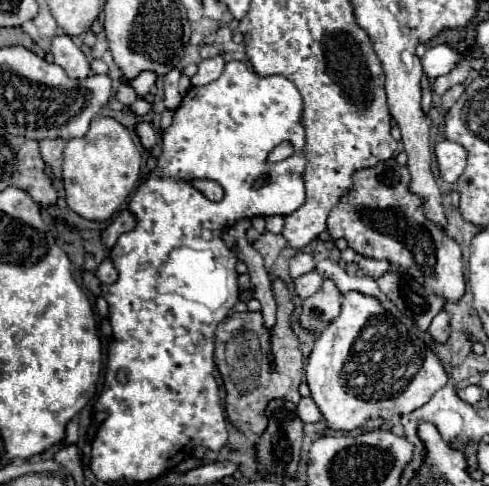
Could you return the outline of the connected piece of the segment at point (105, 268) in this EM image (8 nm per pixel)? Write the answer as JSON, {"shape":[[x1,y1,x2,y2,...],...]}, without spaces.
{"shape":[[104,260,104,262,98,266,96,276,98,276,98,280,100,280,102,284,114,284,116,278,118,278,118,272,114,270,114,266,112,266,110,260]]}

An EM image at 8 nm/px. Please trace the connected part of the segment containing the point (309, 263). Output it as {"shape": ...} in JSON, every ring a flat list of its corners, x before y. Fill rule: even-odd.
{"shape":[[298,252,292,260,290,260,290,276,292,278,298,278,310,270,314,270,316,262,314,262,314,256,308,254,308,252]]}

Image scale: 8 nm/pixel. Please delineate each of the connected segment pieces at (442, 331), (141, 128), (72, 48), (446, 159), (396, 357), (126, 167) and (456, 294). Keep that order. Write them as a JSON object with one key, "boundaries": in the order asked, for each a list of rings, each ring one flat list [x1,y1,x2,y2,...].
{"boundaries":[[[440,310,440,312,434,316,428,332,432,334,432,338,434,338,436,342,446,342,446,340,448,340,448,334,450,334,450,314,448,314,446,310]],[[140,122,140,124,136,126,136,132,138,132,140,142,142,142,142,146,144,146,146,150,152,150,152,148,156,146,156,130,152,128,152,124]],[[54,36,52,40,52,56,54,56,54,62,58,66,64,68,64,72,74,78,74,80,80,80,80,78,86,78,90,76,90,64,86,60,86,56,82,54,82,50,74,44,74,40,70,36]],[[442,140,436,144,434,152,436,152,440,176,446,182,456,182,458,176,462,174,464,166,466,166,466,150,462,146,458,146,456,142]],[[348,292,348,294,344,294,344,298,342,298,342,312,340,312,340,316,338,316,336,320,332,320,332,322,326,326,326,330,318,336,318,340,314,342,314,350,312,350,312,354,310,354,310,358,308,358,308,364,306,364,306,384,310,386,310,392,312,392,312,398,314,398,316,406,322,410,324,422,326,422,330,428,334,428,334,430,350,432,350,430,362,426,362,424,364,424,366,420,370,420,370,418,384,418,384,420,388,420,388,418,398,416,398,414,408,414,408,412,412,412,412,410,424,406,424,404,432,398,432,394,434,394,436,390,440,390,440,388,448,382,448,374,446,374,446,370,444,370,440,358,436,356,436,352,434,352,416,332,408,330,404,324,402,324,402,330,398,330,398,328,396,328,396,324,398,324,396,318,384,318,384,316,386,316,386,308,382,306,382,302,380,302,378,298,366,296,366,294,362,294,362,292]],[[104,116,96,118,90,124,90,130,86,136,72,138,66,142,62,178,64,178,64,190,66,190,68,206,86,220,108,220,108,218,112,218,112,214,126,202,132,188,136,186,138,176,140,176,140,162,142,162,142,156,140,156,134,140,132,140,132,132,114,118,104,118]],[[394,158,354,174,354,186,330,210,328,232,332,240,346,238,348,246,364,258,388,260,414,274,444,300,460,300,464,294,462,252,442,226,434,224,422,208,422,198,410,192,410,172]]]}

